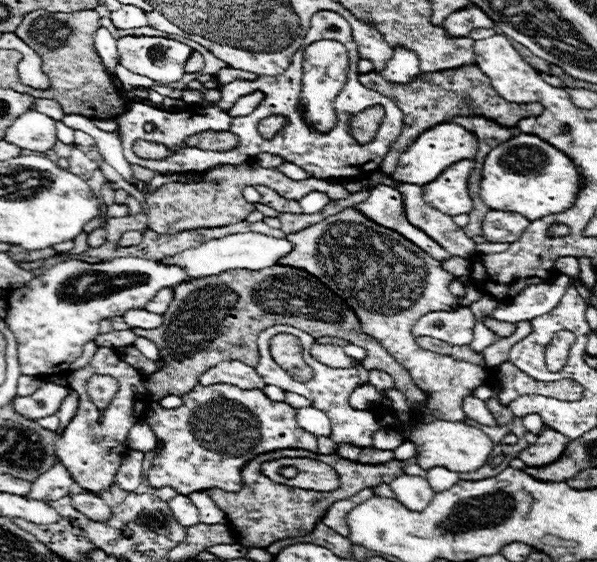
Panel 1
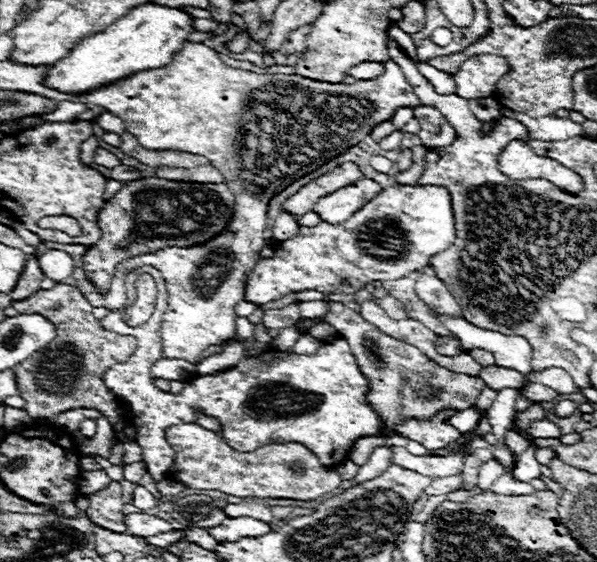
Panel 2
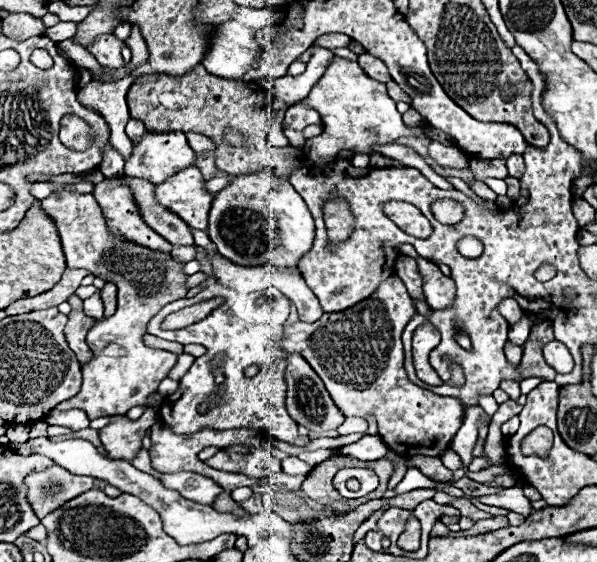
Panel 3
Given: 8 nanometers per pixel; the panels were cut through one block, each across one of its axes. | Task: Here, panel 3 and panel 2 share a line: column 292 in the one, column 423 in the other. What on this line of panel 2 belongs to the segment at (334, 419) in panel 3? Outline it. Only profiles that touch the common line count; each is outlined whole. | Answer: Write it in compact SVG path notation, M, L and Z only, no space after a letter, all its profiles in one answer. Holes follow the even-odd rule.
M328 300L328 312L324 314L322 322L334 326L340 332L340 336L348 340L350 350L356 356L358 368L368 380L366 400L382 420L384 426L380 432L382 438L396 434L394 426L404 420L410 418L422 420L434 416L440 410L448 410L448 408L464 410L474 404L480 390L484 388L484 382L478 376L456 374L442 368L440 364L432 362L428 356L424 356L418 348L384 334L382 330L366 322L358 312L350 310L344 304L342 306L338 304L340 302Z

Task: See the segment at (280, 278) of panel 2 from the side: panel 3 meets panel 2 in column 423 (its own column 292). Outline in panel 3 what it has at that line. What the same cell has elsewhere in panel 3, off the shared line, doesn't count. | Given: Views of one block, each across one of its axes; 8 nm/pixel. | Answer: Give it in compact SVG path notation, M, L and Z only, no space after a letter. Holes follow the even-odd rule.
M270 170L258 174L236 176L230 186L220 190L212 202L208 216L210 240L218 246L218 254L240 266L264 266L272 264L278 268L296 268L300 256L312 250L314 242L314 220L302 200L302 196L292 188L288 180L276 178Z

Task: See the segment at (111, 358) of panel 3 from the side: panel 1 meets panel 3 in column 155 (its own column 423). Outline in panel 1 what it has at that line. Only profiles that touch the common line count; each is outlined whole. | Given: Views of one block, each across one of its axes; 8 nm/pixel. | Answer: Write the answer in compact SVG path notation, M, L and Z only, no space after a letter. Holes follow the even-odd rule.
M346 208L344 212L322 220L322 224L314 224L298 234L290 234L288 240L292 240L296 248L290 256L282 258L280 264L298 266L318 276L318 280L344 298L354 312L374 316L358 317L362 330L378 340L386 352L408 370L414 384L426 392L426 408L430 408L438 420L466 420L462 400L474 388L488 382L486 370L470 362L424 350L416 344L412 334L412 326L420 316L460 308L456 296L448 290L454 276L402 234L372 222L354 208Z

